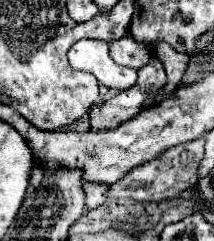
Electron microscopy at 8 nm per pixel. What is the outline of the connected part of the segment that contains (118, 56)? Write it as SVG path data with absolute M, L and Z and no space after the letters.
M128 34L118 42L110 42L108 46L110 46L112 60L120 66L130 66L130 68L138 70L140 66L144 66L150 60L150 50L136 44Z

